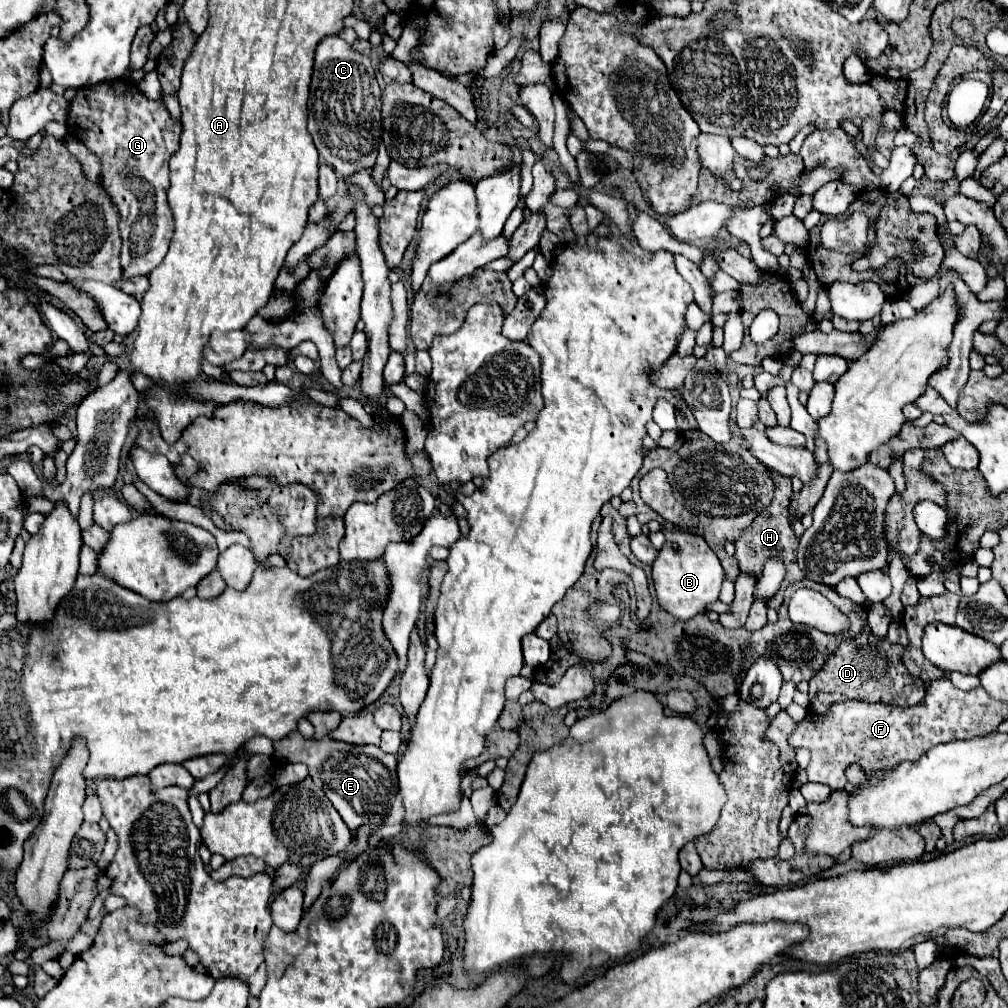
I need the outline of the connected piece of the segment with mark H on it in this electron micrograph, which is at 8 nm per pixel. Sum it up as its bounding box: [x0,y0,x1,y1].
[734,472,804,608]

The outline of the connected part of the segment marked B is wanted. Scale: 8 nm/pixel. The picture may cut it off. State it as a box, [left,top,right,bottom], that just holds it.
[652,532,724,620]

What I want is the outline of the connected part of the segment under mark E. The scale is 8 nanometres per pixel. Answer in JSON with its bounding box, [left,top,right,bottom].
[274,710,398,830]

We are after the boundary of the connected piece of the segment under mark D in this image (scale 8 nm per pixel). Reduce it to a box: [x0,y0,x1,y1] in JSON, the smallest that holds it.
[810,626,926,714]

